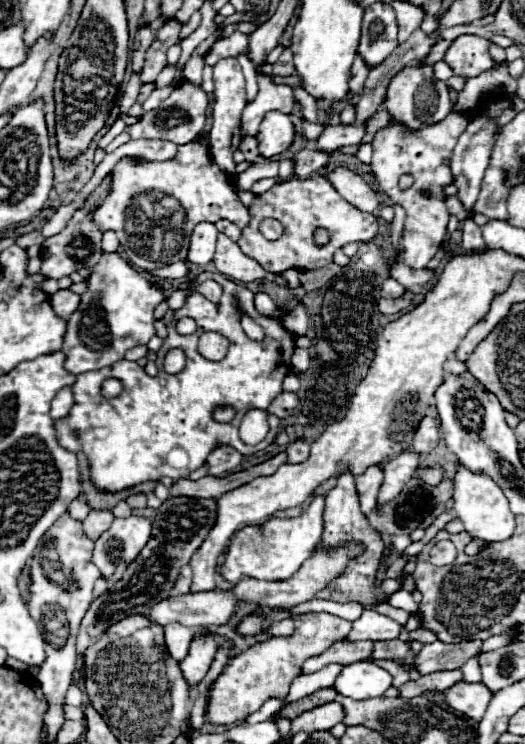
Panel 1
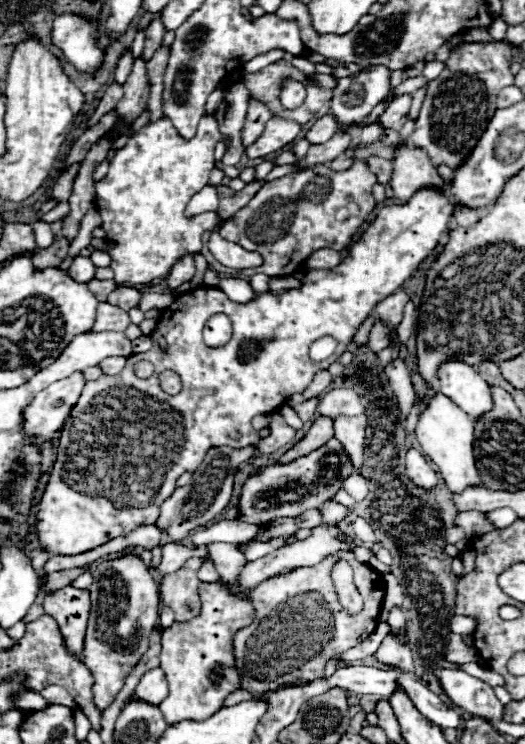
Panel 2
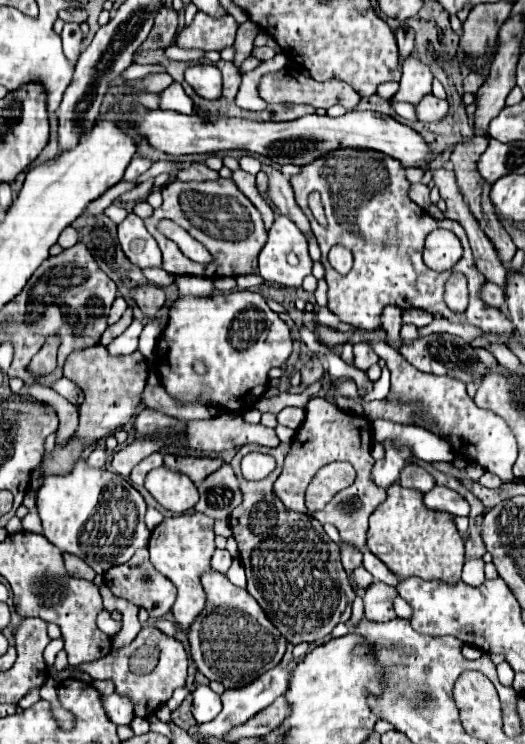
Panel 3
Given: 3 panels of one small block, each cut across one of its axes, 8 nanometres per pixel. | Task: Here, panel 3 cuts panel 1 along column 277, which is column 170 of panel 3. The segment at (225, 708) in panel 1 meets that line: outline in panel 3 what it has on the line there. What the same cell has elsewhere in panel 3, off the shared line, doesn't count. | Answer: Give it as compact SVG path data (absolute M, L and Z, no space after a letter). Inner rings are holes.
M148 626L148 628L142 628L140 634L124 648L120 650L112 650L110 654L106 654L104 658L100 658L100 662L92 662L92 664L84 664L84 666L73 667L72 670L63 670L56 672L49 667L49 675L57 683L62 682L66 678L72 677L72 671L86 672L90 674L94 680L112 680L114 682L114 690L116 694L122 694L126 698L130 698L132 706L134 706L134 716L138 718L148 718L156 712L156 708L160 704L164 704L172 692L176 688L182 688L186 684L186 668L188 668L188 656L186 656L186 650L182 646L182 642L178 642L176 638L172 636L166 636L162 634L160 630L156 630L154 626ZM140 648L148 648L148 650L156 650L158 652L158 664L152 672L148 674L134 674L130 670L130 656L134 656L136 650Z

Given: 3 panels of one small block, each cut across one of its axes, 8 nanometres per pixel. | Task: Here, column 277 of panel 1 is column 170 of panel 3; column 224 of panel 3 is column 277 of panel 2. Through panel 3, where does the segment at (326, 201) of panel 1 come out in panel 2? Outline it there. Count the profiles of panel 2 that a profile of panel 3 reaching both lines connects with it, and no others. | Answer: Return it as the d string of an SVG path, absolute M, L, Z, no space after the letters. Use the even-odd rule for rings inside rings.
M354 160L354 166L344 170L344 172L332 172L326 166L314 166L312 170L304 170L304 174L288 174L284 178L266 182L256 192L252 202L248 202L248 206L244 206L244 210L236 212L220 228L220 236L224 240L234 242L234 244L242 246L248 252L258 252L262 256L262 260L264 260L262 266L256 266L256 268L226 268L226 266L218 264L218 260L208 250L210 232L204 232L200 254L206 258L210 268L214 268L216 272L226 272L226 274L232 274L232 276L238 276L238 278L254 276L254 274L266 274L266 276L290 276L290 274L296 274L298 268L304 266L306 258L314 250L320 250L320 248L342 250L348 244L350 236L358 230L358 226L368 218L368 214L376 206L376 200L372 196L372 186L376 182L378 182L376 176L370 172L368 164L362 162L362 160Z

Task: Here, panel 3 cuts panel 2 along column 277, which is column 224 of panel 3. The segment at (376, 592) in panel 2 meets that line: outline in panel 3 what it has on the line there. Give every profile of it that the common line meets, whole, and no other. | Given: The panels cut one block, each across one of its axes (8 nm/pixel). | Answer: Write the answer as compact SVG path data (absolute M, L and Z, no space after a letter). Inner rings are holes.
M214 570L204 574L202 586L206 590L206 608L188 634L196 668L208 680L222 682L226 690L244 688L282 660L286 640L260 610L258 602L246 590L234 586L224 574L216 574Z

